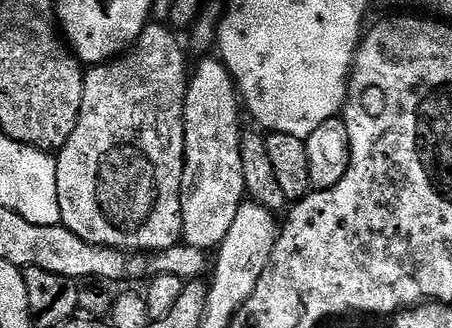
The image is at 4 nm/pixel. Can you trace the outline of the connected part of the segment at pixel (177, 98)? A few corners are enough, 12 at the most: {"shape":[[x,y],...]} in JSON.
{"shape":[[167,25],[85,73],[60,221],[155,252],[182,228],[190,65]]}

